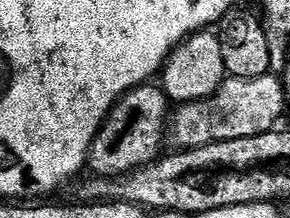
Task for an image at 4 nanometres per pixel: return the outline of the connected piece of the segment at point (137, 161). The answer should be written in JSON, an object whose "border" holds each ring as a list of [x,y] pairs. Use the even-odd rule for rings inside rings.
{"border":[[[149,82],[140,84],[122,96],[115,106],[110,110],[108,117],[102,122],[94,142],[88,151],[89,169],[93,168],[95,175],[100,178],[109,176],[127,176],[129,172],[144,167],[145,164],[151,164],[161,155],[160,147],[166,144],[166,129],[168,127],[168,118],[170,115],[170,101],[163,87],[159,83]]]}

